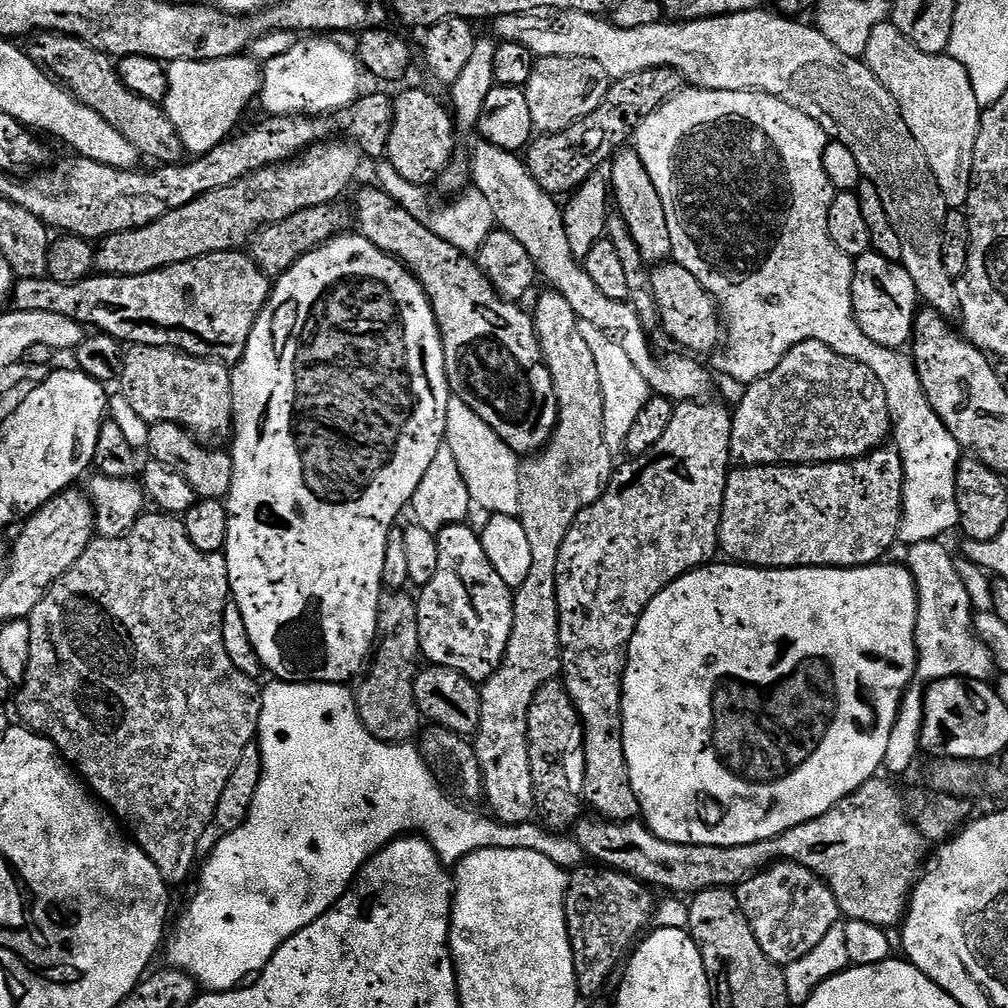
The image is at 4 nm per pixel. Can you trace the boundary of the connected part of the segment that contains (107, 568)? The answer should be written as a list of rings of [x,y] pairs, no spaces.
[[[152,510],[141,516],[140,521],[124,536],[93,539],[82,558],[78,558],[78,562],[74,562],[66,574],[52,583],[42,602],[38,602],[32,615],[27,617],[30,626],[30,662],[14,696],[16,712],[24,719],[21,720],[23,727],[54,742],[60,755],[107,805],[112,815],[130,833],[131,839],[152,859],[154,866],[158,866],[158,874],[162,874],[170,886],[182,883],[191,874],[192,863],[198,860],[198,842],[212,824],[214,806],[218,806],[218,798],[222,798],[222,789],[226,787],[230,774],[234,774],[242,758],[242,750],[254,743],[260,730],[261,685],[242,674],[242,670],[234,666],[230,654],[226,652],[224,615],[231,595],[232,587],[224,553],[202,554],[202,550],[190,542],[190,534],[186,534],[186,526],[181,517]]]

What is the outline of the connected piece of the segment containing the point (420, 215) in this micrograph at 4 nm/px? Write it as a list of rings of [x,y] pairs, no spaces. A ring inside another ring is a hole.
[[[387,162],[381,164],[381,168],[376,172],[377,178],[380,179],[377,181],[379,187],[383,188],[386,194],[390,194],[390,198],[394,198],[406,210],[410,210],[410,214],[414,214],[414,218],[418,218],[431,232],[438,234],[438,238],[450,242],[450,246],[469,254],[479,253],[488,235],[497,227],[494,209],[491,208],[486,194],[482,194],[472,186],[459,193],[455,198],[449,199],[452,201],[445,208],[432,212],[432,204],[428,201],[429,189],[427,187],[406,182],[406,178],[402,178],[402,174],[398,174],[398,170],[394,170],[392,164]]]

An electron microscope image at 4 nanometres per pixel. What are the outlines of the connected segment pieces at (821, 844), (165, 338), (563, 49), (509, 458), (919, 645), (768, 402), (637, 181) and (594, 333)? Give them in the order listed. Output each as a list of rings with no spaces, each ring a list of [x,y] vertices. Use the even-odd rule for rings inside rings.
[[[873,778],[868,780],[856,792],[851,792],[846,798],[842,798],[834,807],[826,814],[822,814],[818,818],[814,818],[805,824],[799,824],[793,828],[787,828],[782,834],[778,834],[769,840],[759,840],[753,844],[746,846],[698,846],[697,844],[675,844],[674,842],[666,842],[662,838],[658,838],[658,834],[654,834],[648,829],[647,824],[641,822],[639,819],[633,818],[630,820],[605,820],[603,818],[581,818],[576,821],[574,825],[574,838],[582,846],[582,850],[587,857],[594,859],[599,865],[607,866],[616,869],[618,872],[625,872],[627,876],[632,876],[635,880],[641,880],[643,884],[651,886],[653,889],[661,890],[665,888],[665,893],[668,894],[684,894],[680,892],[688,892],[687,894],[695,894],[704,891],[705,888],[731,888],[735,889],[742,882],[746,882],[751,876],[755,876],[757,872],[761,872],[768,865],[777,862],[787,862],[790,864],[801,864],[806,866],[806,870],[810,870],[814,874],[818,874],[830,886],[830,890],[834,894],[834,898],[838,902],[841,913],[848,920],[857,920],[858,922],[870,922],[870,926],[878,926],[885,930],[892,930],[892,927],[899,925],[903,921],[907,911],[908,902],[912,899],[912,890],[916,887],[916,881],[922,875],[922,869],[926,864],[926,852],[924,856],[924,847],[926,841],[923,834],[916,829],[915,824],[910,819],[909,809],[906,807],[906,796],[903,796],[894,785],[893,781],[880,780],[881,778]]]
[[[233,250],[160,268],[157,272],[147,272],[141,276],[91,274],[73,284],[56,282],[42,276],[17,279],[12,286],[10,304],[17,312],[62,314],[62,318],[70,318],[97,333],[113,336],[128,346],[145,344],[176,348],[203,360],[219,360],[221,364],[234,366],[246,350],[254,322],[268,303],[269,295],[270,277],[258,267],[247,251]]]
[[[758,7],[749,12],[704,16],[701,20],[637,26],[634,30],[622,30],[603,15],[527,12],[499,16],[494,22],[494,28],[497,32],[495,35],[501,41],[518,42],[518,46],[526,46],[526,50],[530,50],[538,58],[594,58],[594,62],[602,62],[606,74],[613,81],[638,74],[642,70],[672,68],[689,85],[704,88],[707,92],[765,92],[794,106],[794,110],[802,110],[802,114],[814,118],[814,122],[818,122],[818,126],[822,126],[824,133],[835,143],[846,146],[846,150],[850,150],[850,154],[858,158],[861,177],[878,186],[878,194],[882,194],[882,206],[886,206],[886,214],[890,214],[890,222],[894,222],[894,230],[898,230],[898,238],[902,238],[902,258],[899,263],[904,265],[910,278],[914,278],[917,297],[923,303],[925,300],[928,303],[925,305],[931,311],[938,312],[945,318],[955,317],[960,310],[956,280],[946,274],[942,262],[942,234],[950,209],[922,146],[918,146],[914,134],[910,134],[910,126],[906,126],[902,118],[898,102],[890,94],[890,90],[886,90],[886,86],[878,82],[863,59],[844,54],[817,27],[811,23],[799,24],[799,19],[789,18],[775,10],[764,11],[763,7]]]
[[[455,398],[448,404],[444,438],[450,454],[454,454],[454,459],[458,461],[458,470],[462,470],[462,482],[466,482],[466,490],[470,490],[473,505],[477,509],[481,508],[484,514],[519,517],[518,478],[521,457],[510,450],[510,446],[506,446],[506,442],[502,442],[502,438],[498,438],[498,434],[466,402]],[[456,432],[460,440],[452,440]]]
[[[917,539],[917,544],[908,548],[908,560],[906,567],[916,583],[918,590],[918,622],[916,623],[916,677],[908,685],[904,697],[900,703],[898,714],[894,718],[894,730],[890,730],[890,742],[886,745],[886,758],[884,768],[892,771],[893,777],[900,776],[912,764],[916,752],[921,751],[920,727],[924,717],[924,694],[928,691],[928,685],[933,680],[945,680],[951,676],[963,676],[969,680],[991,681],[994,673],[994,665],[990,650],[978,637],[974,627],[974,607],[972,608],[972,596],[968,593],[968,584],[960,577],[952,556],[936,540]]]
[[[807,340],[791,348],[774,371],[747,385],[743,392],[740,405],[732,412],[730,434],[730,454],[740,466],[838,464],[842,460],[859,460],[881,447],[894,428],[886,390],[882,390],[878,374],[862,362],[839,356],[817,340]]]
[[[621,150],[610,161],[610,192],[614,197],[614,204],[618,207],[618,214],[626,222],[630,236],[638,246],[638,254],[649,266],[667,264],[673,259],[672,243],[670,242],[670,226],[666,226],[666,210],[658,189],[646,174],[646,166],[642,166],[639,151]]]
[[[585,320],[580,321],[580,329],[582,338],[594,354],[594,363],[598,366],[598,378],[602,381],[602,402],[604,403],[602,430],[606,438],[606,446],[613,454],[620,454],[624,452],[624,443],[634,427],[634,422],[638,419],[638,414],[642,411],[642,406],[646,406],[650,389],[646,378],[642,378],[638,366],[630,362],[626,350],[622,350],[618,341],[610,338],[607,332],[590,326],[590,322]]]

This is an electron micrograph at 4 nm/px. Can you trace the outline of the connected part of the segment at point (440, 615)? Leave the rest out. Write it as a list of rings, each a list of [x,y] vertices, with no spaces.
[[[471,523],[451,524],[441,530],[438,542],[438,574],[419,593],[416,600],[418,610],[418,634],[420,635],[420,651],[429,665],[437,668],[458,670],[466,678],[483,682],[496,673],[506,648],[510,642],[510,634],[514,626],[514,610],[512,609],[513,589],[502,582],[498,570],[490,566],[490,558],[486,558],[486,550],[480,541],[480,532],[471,528]]]

